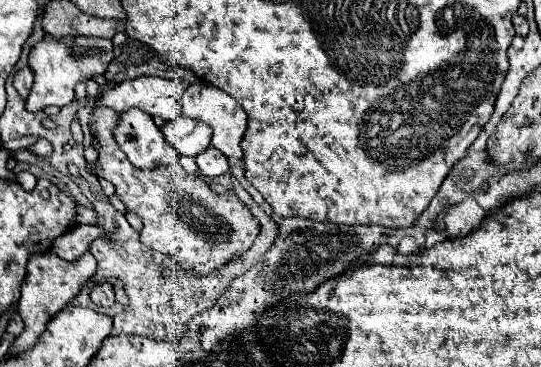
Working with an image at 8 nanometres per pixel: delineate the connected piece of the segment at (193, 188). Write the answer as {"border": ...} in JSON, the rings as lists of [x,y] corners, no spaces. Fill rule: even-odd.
{"border":[[[97,99],[91,111],[89,127],[99,141],[99,155],[95,165],[87,163],[87,171],[95,177],[111,181],[127,209],[135,211],[143,219],[143,245],[173,257],[197,277],[211,275],[215,269],[241,257],[241,253],[253,245],[259,235],[259,223],[233,191],[225,195],[211,191],[209,183],[203,181],[199,173],[187,173],[181,163],[169,167],[161,165],[155,169],[137,169],[113,139],[113,129],[117,123],[119,113],[103,107]]]}

